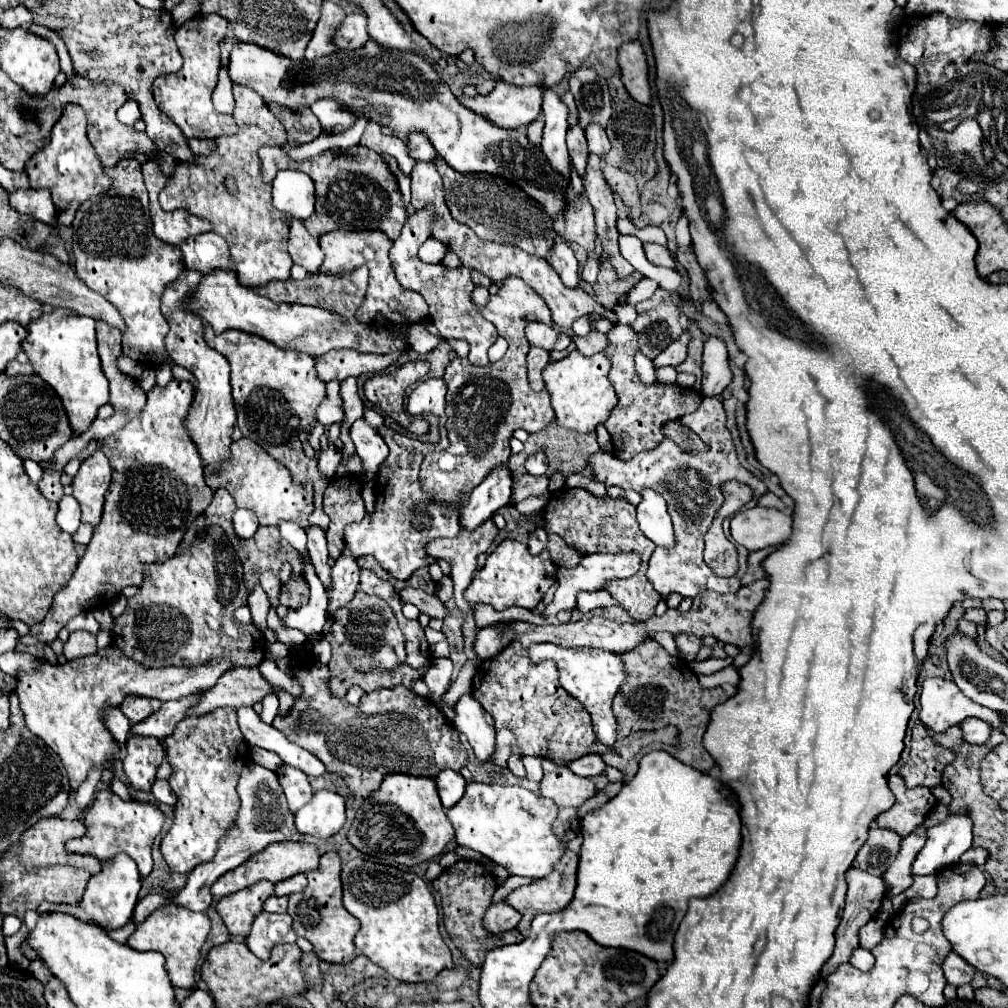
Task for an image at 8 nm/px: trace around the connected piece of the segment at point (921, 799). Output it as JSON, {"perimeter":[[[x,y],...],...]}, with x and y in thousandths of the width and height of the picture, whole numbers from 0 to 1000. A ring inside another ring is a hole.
{"perimeter":[[[883,769],[881,779],[889,789],[889,797],[885,799],[883,805],[875,807],[869,813],[869,816],[871,820],[879,820],[893,826],[895,830],[901,830],[917,814],[921,805],[927,801],[927,793],[923,797],[923,791],[927,789],[923,787],[921,781],[901,783],[893,769]]]}

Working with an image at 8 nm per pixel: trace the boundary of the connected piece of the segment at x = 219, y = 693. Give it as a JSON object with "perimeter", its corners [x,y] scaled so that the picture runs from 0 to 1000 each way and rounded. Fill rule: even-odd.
{"perimeter":[[[228,664],[216,678],[204,686],[194,688],[196,697],[187,705],[187,709],[202,709],[214,701],[242,701],[258,697],[264,689],[272,688],[270,680],[254,664]]]}

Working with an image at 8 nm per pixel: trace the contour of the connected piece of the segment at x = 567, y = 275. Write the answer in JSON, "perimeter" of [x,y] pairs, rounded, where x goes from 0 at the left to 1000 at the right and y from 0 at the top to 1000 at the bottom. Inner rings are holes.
{"perimeter":[[[552,239],[550,241],[550,247],[546,249],[546,255],[544,259],[548,261],[550,269],[556,273],[556,277],[560,279],[560,283],[563,285],[573,285],[575,281],[575,275],[573,275],[573,259],[569,255],[569,249],[565,247],[565,243],[558,241],[558,239]]]}

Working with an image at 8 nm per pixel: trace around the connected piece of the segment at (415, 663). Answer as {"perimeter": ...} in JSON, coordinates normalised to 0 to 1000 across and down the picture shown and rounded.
{"perimeter":[[[403,614],[403,648],[405,648],[403,658],[407,662],[425,662],[427,660],[429,650],[425,646],[425,638],[423,638],[421,626],[415,616]]]}

